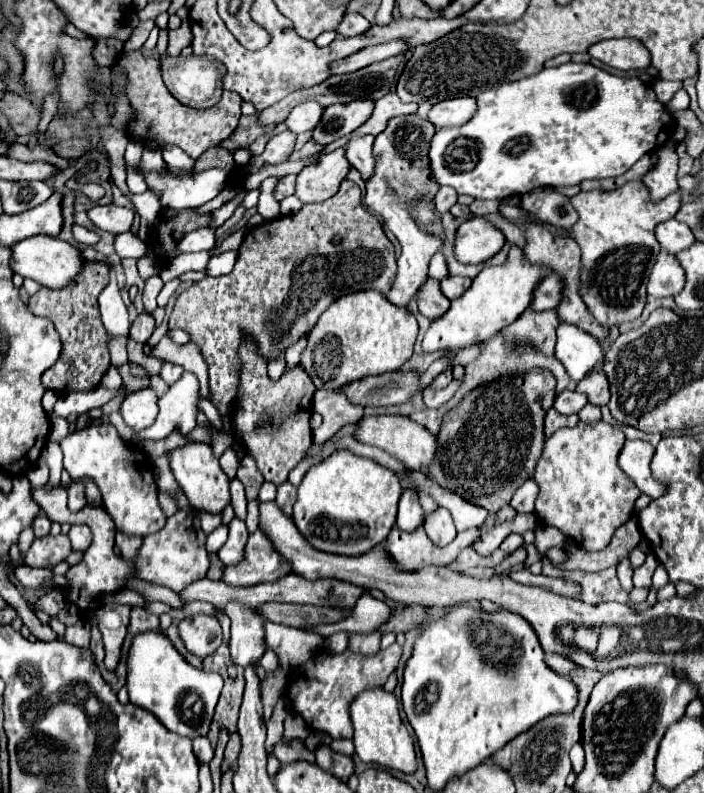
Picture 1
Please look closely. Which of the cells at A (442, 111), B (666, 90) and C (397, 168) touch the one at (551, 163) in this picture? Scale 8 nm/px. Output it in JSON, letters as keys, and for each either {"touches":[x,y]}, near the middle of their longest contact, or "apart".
{"A":{"touches":[465,122]},"B":{"touches":[656,96]},"C":{"touches":[428,160]}}

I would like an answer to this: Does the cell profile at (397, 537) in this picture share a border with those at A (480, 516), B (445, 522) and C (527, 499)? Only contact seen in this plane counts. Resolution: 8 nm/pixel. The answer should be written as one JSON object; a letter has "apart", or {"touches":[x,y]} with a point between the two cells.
{"A":{"touches":[475,527]},"B":{"touches":[433,542]},"C":{"touches":[512,508]}}

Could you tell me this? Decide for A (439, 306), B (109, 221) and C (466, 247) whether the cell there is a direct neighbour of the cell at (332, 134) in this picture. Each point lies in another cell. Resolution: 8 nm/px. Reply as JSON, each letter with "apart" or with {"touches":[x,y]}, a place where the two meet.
{"A":"apart","B":"apart","C":"apart"}

